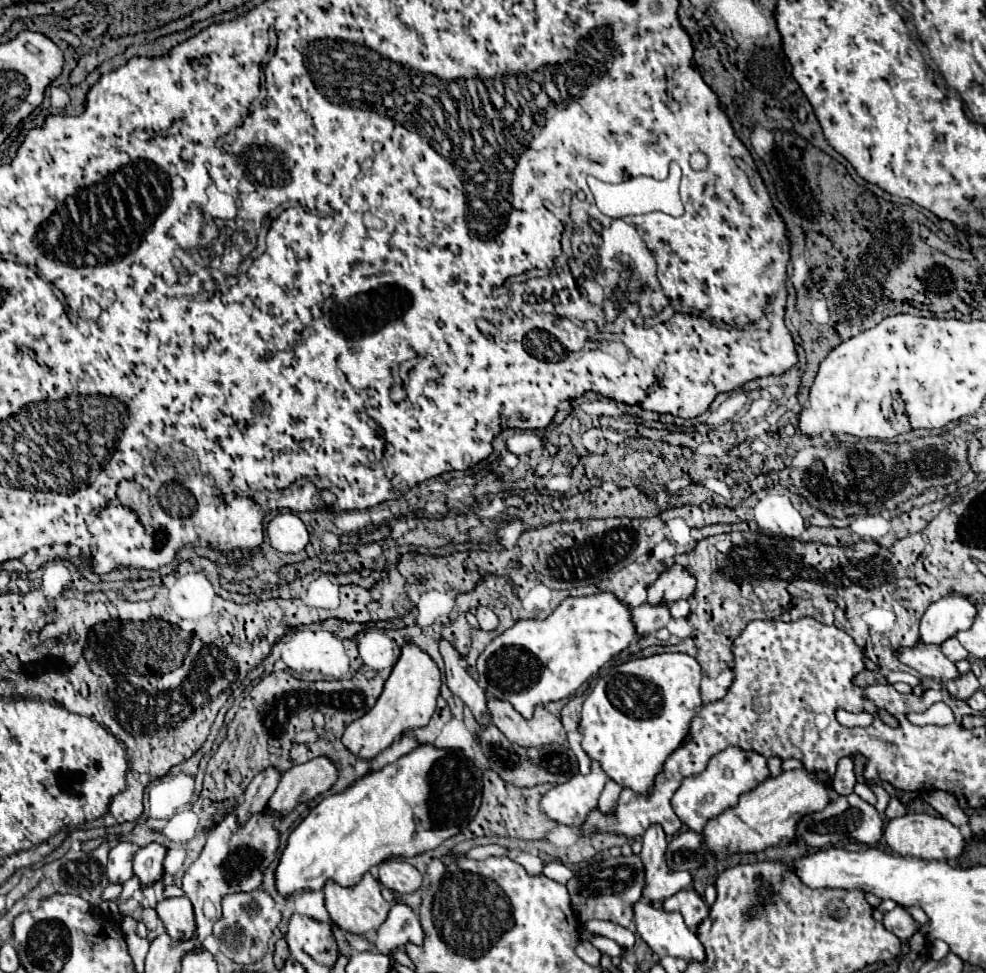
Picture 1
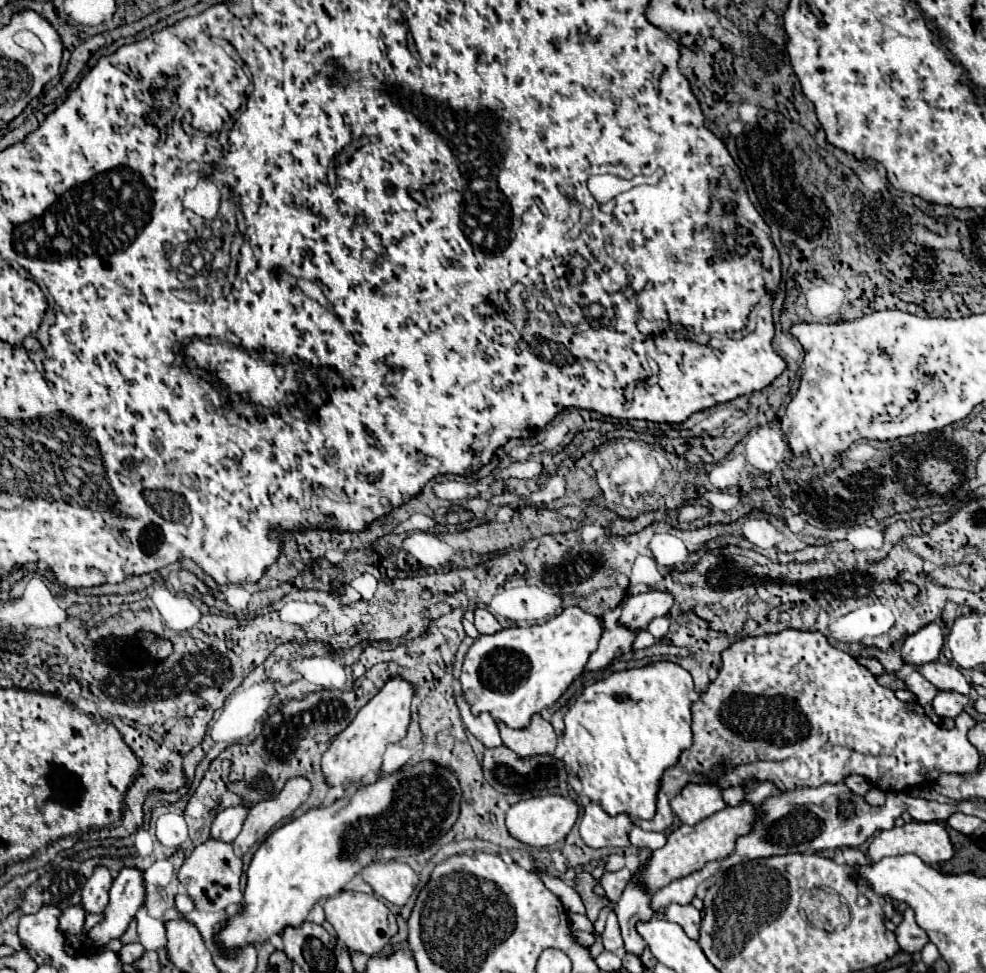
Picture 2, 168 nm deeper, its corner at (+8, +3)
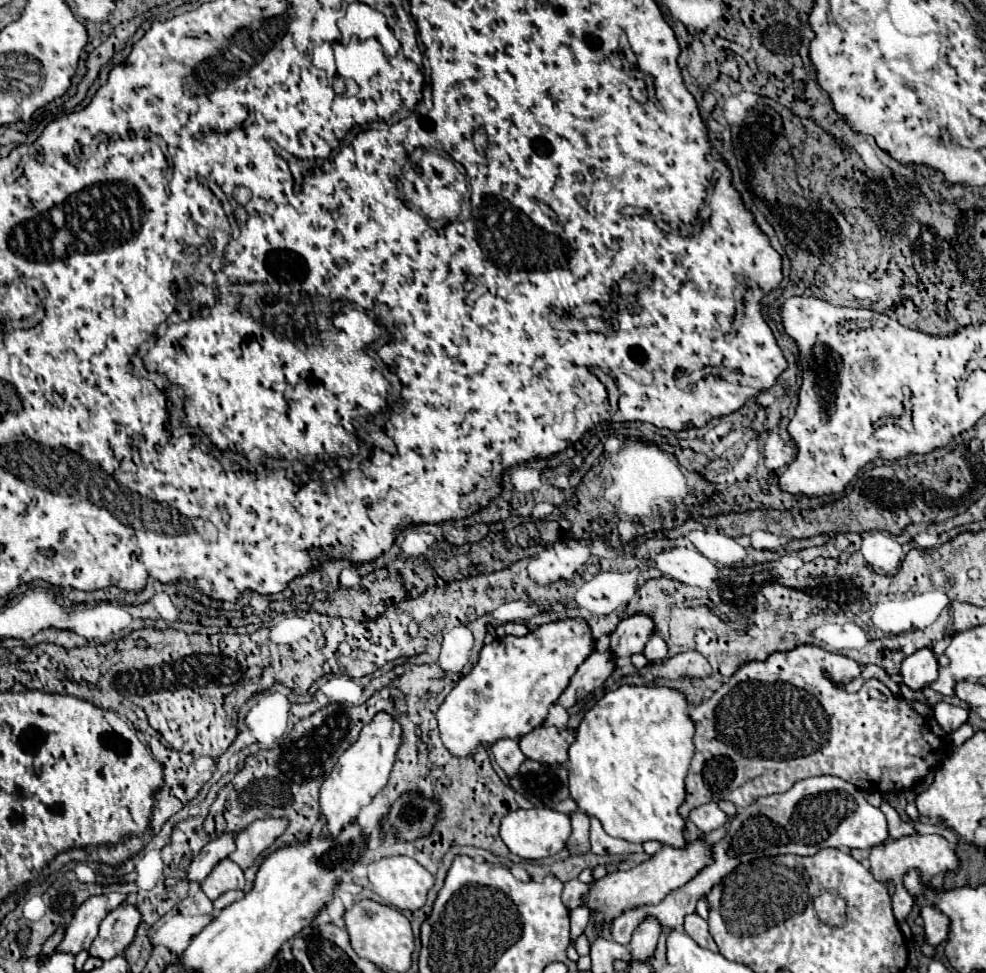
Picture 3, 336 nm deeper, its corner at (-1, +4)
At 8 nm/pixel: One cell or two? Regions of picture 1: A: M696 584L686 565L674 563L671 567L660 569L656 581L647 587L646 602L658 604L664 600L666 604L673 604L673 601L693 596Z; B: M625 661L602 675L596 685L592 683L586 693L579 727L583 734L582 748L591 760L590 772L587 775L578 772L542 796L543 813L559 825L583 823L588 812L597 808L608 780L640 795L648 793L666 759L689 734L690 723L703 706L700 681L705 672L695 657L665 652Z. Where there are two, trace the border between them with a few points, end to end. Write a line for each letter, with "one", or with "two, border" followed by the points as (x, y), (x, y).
A: one
B: two, border (591, 760), (595, 759), (598, 762), (609, 779)

